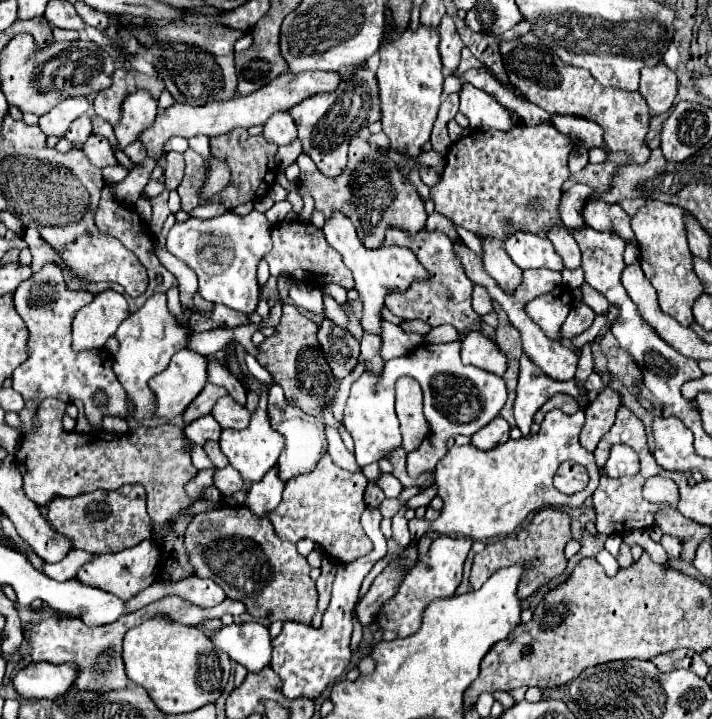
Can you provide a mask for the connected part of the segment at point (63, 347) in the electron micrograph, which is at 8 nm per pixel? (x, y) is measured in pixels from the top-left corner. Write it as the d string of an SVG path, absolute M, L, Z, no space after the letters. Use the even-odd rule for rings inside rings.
M55 262L45 264L39 272L33 272L23 286L15 292L15 308L29 328L29 358L19 368L15 368L11 380L13 390L17 390L25 400L25 410L19 412L23 420L21 434L33 430L33 418L37 406L47 396L59 398L63 402L79 400L83 402L85 414L95 428L101 428L103 416L127 416L125 390L113 374L113 356L107 350L101 352L75 352L71 348L71 322L73 316L93 300L91 292L69 292L61 266ZM95 394L107 394L107 404L97 406L93 402Z

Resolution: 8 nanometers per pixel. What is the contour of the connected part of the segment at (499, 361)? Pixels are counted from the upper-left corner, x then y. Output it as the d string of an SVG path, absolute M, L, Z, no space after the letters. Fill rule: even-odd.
M471 332L463 338L461 358L463 364L471 364L499 376L503 376L507 370L507 358L503 350L489 336L481 336L481 332Z

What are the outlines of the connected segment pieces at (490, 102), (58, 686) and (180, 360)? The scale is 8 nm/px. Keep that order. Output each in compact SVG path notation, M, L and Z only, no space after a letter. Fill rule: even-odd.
M463 84L459 90L461 98L461 112L473 116L469 120L477 122L473 126L481 126L481 130L511 130L513 118L509 110L505 110L501 104L497 104L489 94L483 90L477 90L471 84ZM469 104L469 106L465 106ZM473 104L473 106L471 106Z
M31 662L21 668L13 678L17 694L25 700L55 700L75 684L77 668L73 664L47 664Z
M183 348L183 350L175 352L173 358L171 358L171 364L161 374L157 374L155 378L149 380L149 388L155 394L155 412L153 412L153 416L163 418L163 420L171 420L171 418L183 414L185 408L203 390L205 384L207 384L207 358L193 352L193 350L189 350L189 348Z

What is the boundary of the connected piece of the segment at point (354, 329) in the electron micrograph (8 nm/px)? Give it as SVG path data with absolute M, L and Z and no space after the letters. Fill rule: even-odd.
M343 304L343 312L345 312L345 316L347 316L347 330L349 330L357 340L361 340L363 328L359 328L359 318L353 314L353 310L351 310L347 304Z

